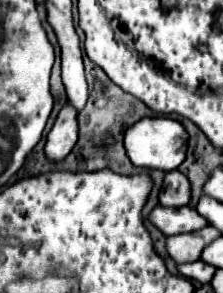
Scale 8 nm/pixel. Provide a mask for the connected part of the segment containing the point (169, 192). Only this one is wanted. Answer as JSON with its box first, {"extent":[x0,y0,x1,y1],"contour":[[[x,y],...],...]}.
{"extent":[158,171,190,207],"contour":[[[172,171],[164,177],[164,187],[158,195],[160,205],[182,207],[190,203],[190,183],[180,171]]]}

